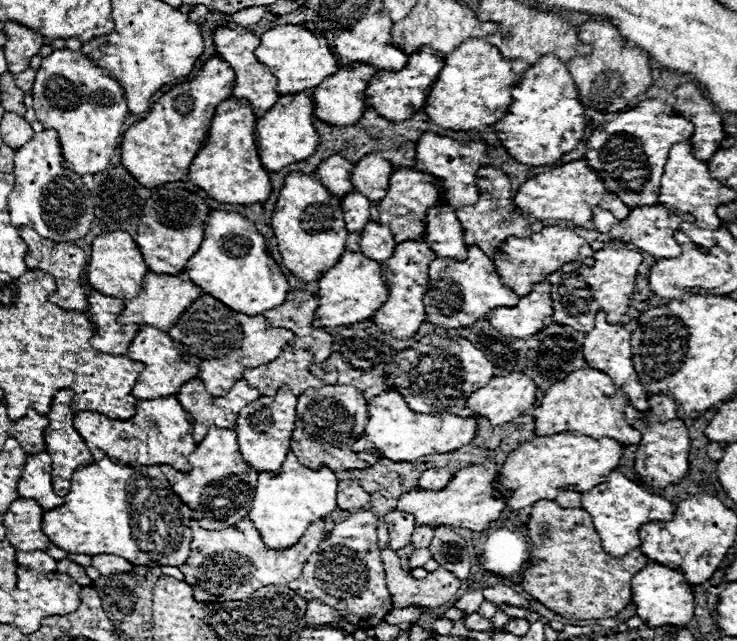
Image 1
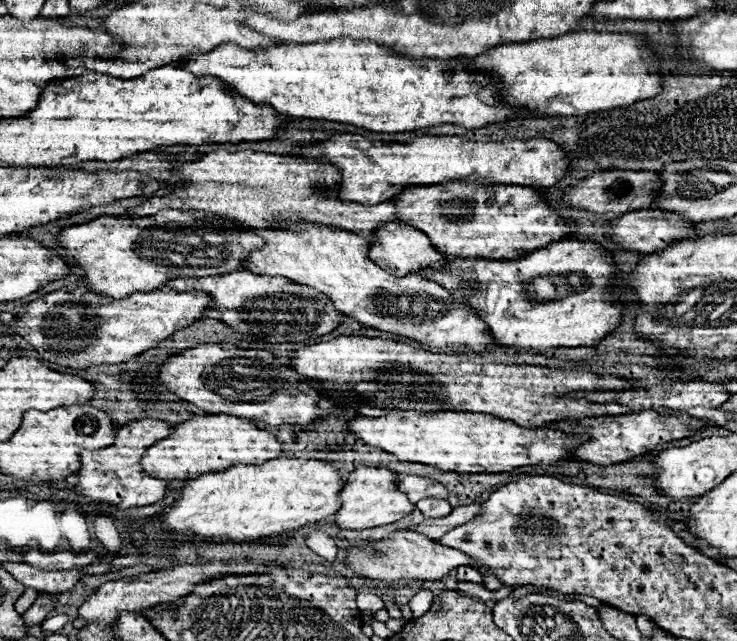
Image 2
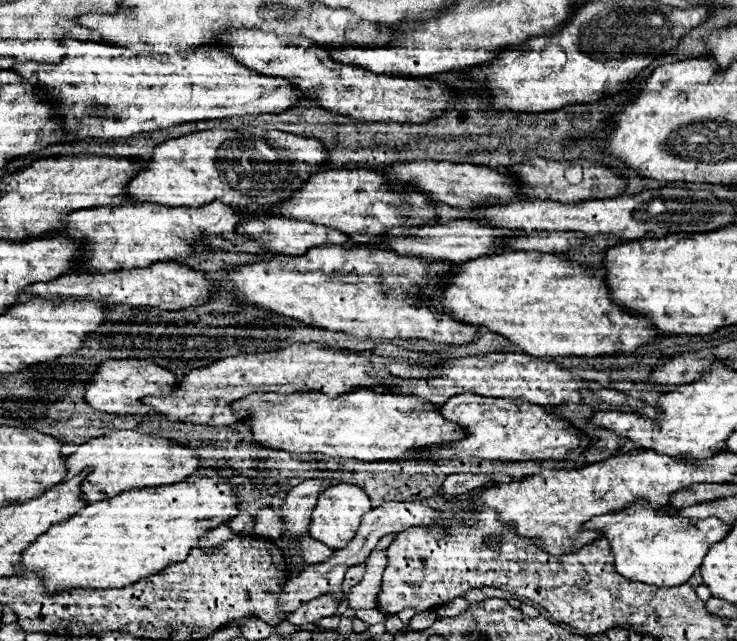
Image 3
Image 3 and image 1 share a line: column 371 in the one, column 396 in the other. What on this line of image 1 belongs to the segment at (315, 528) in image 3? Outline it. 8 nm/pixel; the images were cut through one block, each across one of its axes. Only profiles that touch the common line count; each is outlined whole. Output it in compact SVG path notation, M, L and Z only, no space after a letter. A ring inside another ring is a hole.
M486 462L486 464L472 464L464 470L458 470L452 480L442 488L440 492L432 490L410 490L404 492L398 498L396 508L400 512L408 512L414 516L416 526L458 526L468 530L484 530L488 528L488 522L494 522L500 512L504 510L504 500L498 498L494 492L494 480L498 476L498 464Z

